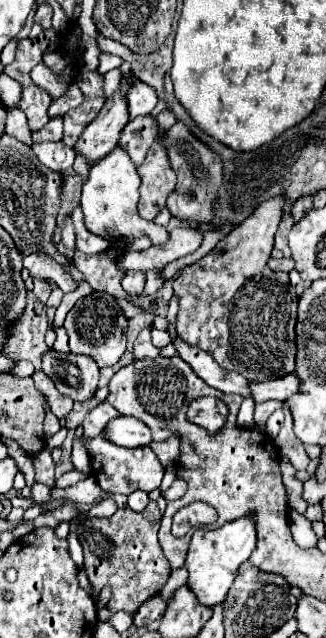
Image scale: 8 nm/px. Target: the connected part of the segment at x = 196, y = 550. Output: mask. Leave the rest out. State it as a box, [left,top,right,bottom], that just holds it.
[185,516,257,608]

